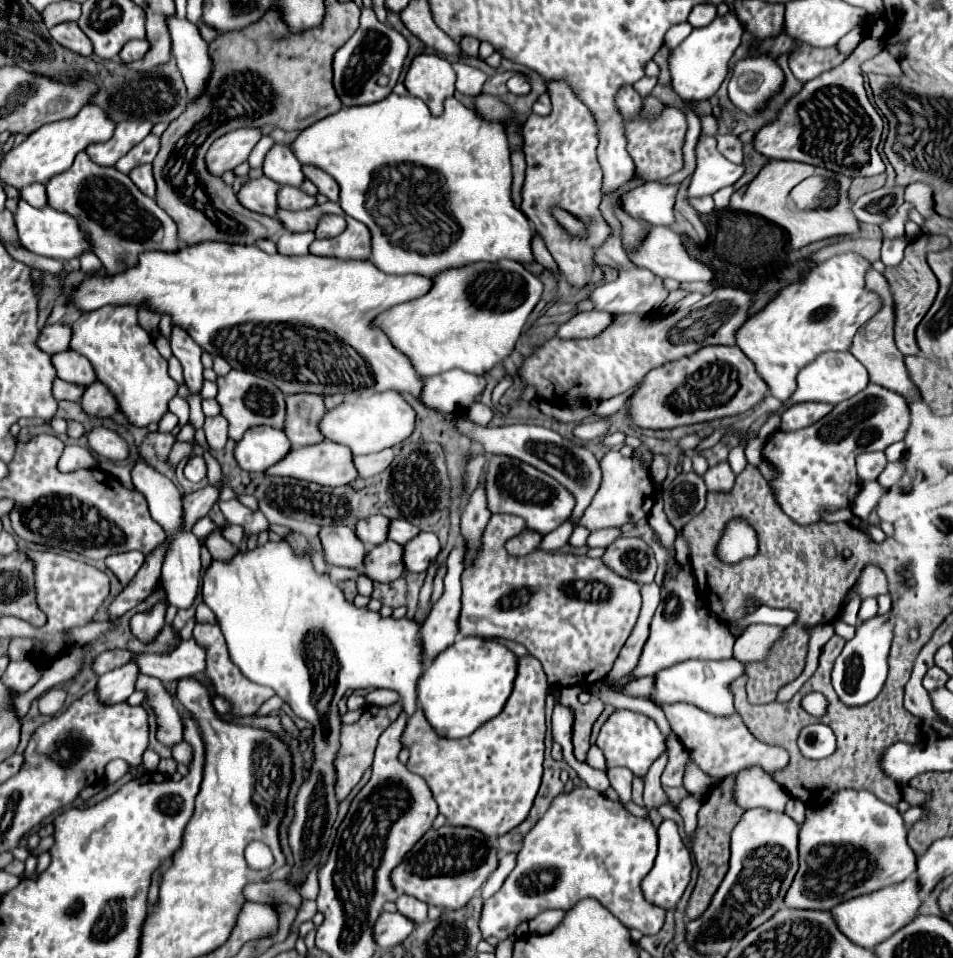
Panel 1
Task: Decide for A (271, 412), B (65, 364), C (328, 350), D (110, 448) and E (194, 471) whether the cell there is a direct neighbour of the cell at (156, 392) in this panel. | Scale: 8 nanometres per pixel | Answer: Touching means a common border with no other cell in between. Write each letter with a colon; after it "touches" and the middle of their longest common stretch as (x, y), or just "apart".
A: apart
B: touches (87, 359)
C: touches (110, 304)
D: apart
E: apart

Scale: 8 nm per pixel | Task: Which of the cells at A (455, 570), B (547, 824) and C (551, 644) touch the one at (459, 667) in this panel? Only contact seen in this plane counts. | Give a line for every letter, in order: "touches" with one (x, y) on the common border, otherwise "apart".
A: touches (440, 651)
B: apart
C: touches (475, 635)

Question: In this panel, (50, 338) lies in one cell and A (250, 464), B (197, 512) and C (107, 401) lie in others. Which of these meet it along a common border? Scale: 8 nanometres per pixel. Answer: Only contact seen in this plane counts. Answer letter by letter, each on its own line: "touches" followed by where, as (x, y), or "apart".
A: apart
B: apart
C: apart

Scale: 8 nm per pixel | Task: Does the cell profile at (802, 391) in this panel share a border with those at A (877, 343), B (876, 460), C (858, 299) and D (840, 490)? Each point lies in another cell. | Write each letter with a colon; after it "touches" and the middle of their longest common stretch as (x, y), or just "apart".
A: touches (862, 364)
B: apart
C: touches (809, 363)
D: touches (852, 395)

